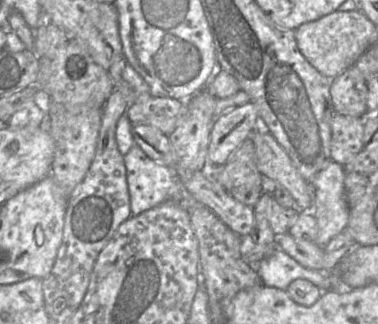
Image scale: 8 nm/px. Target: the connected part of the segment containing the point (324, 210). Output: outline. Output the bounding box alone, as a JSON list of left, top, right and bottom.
[311,160,349,247]

